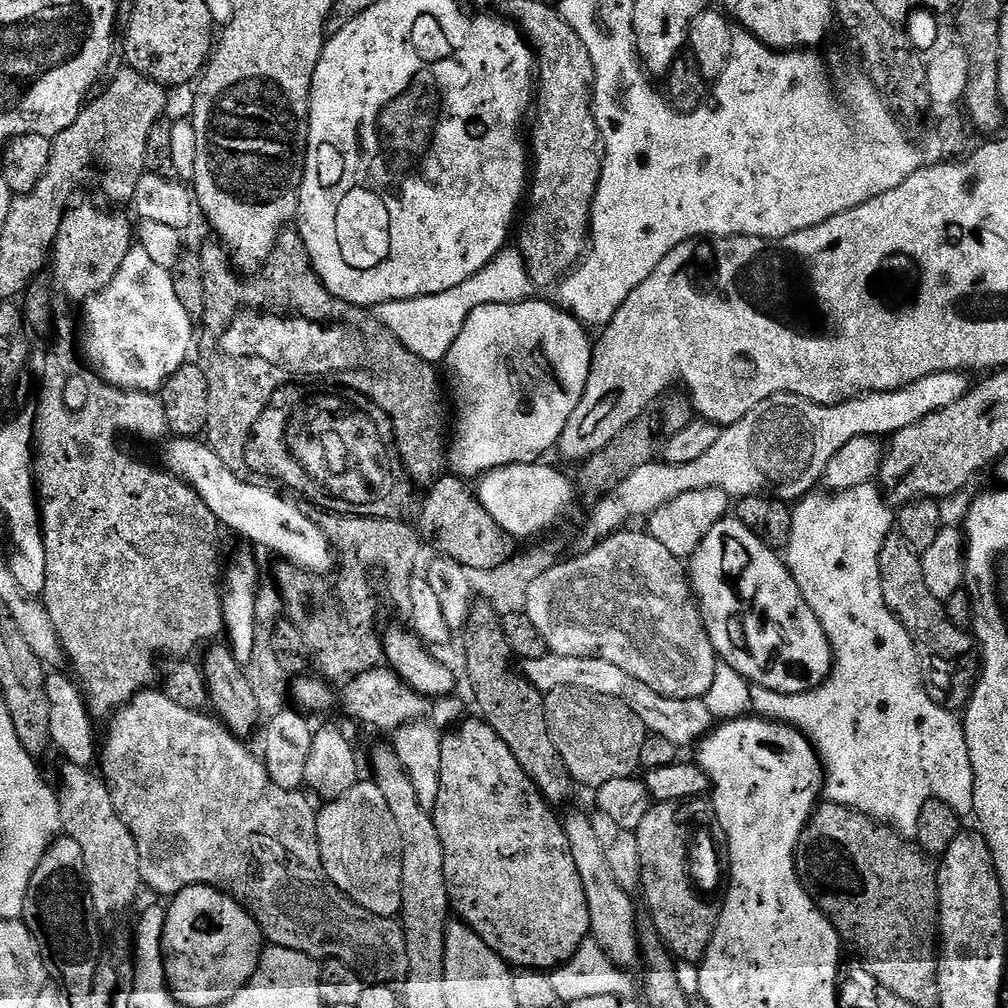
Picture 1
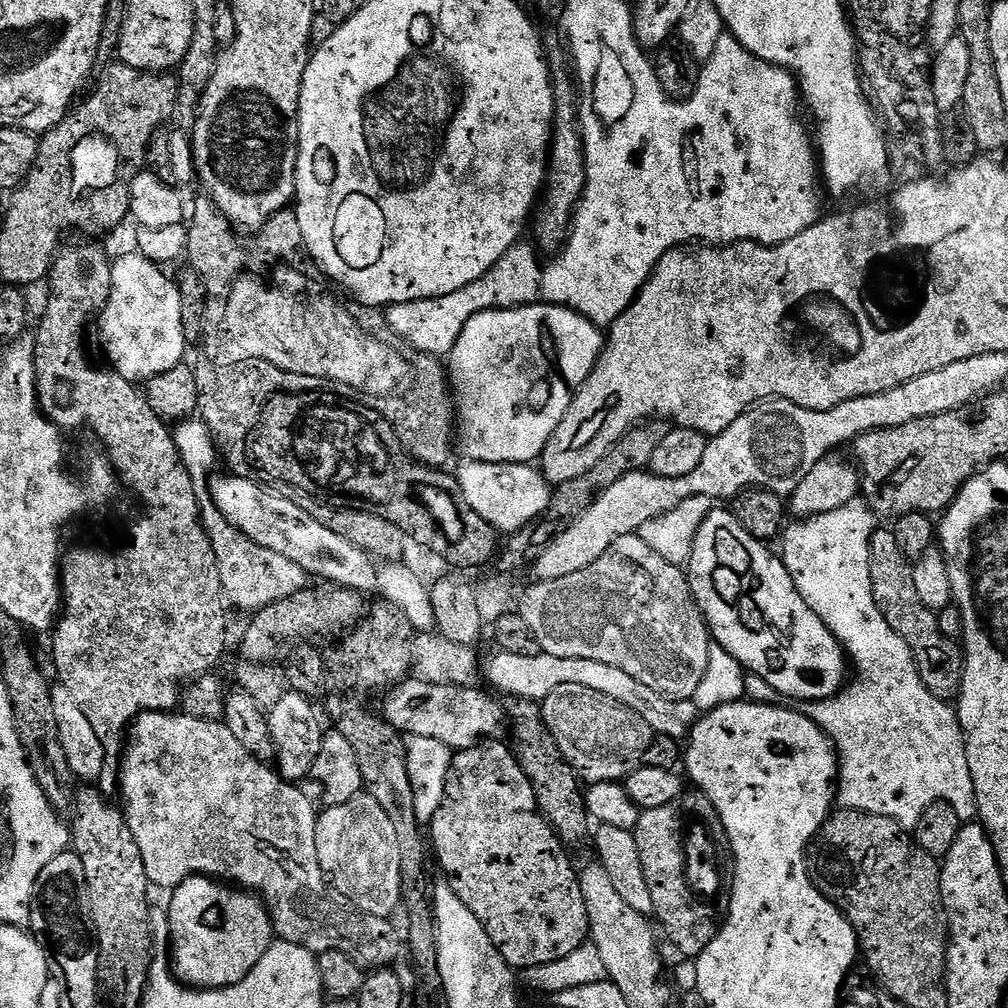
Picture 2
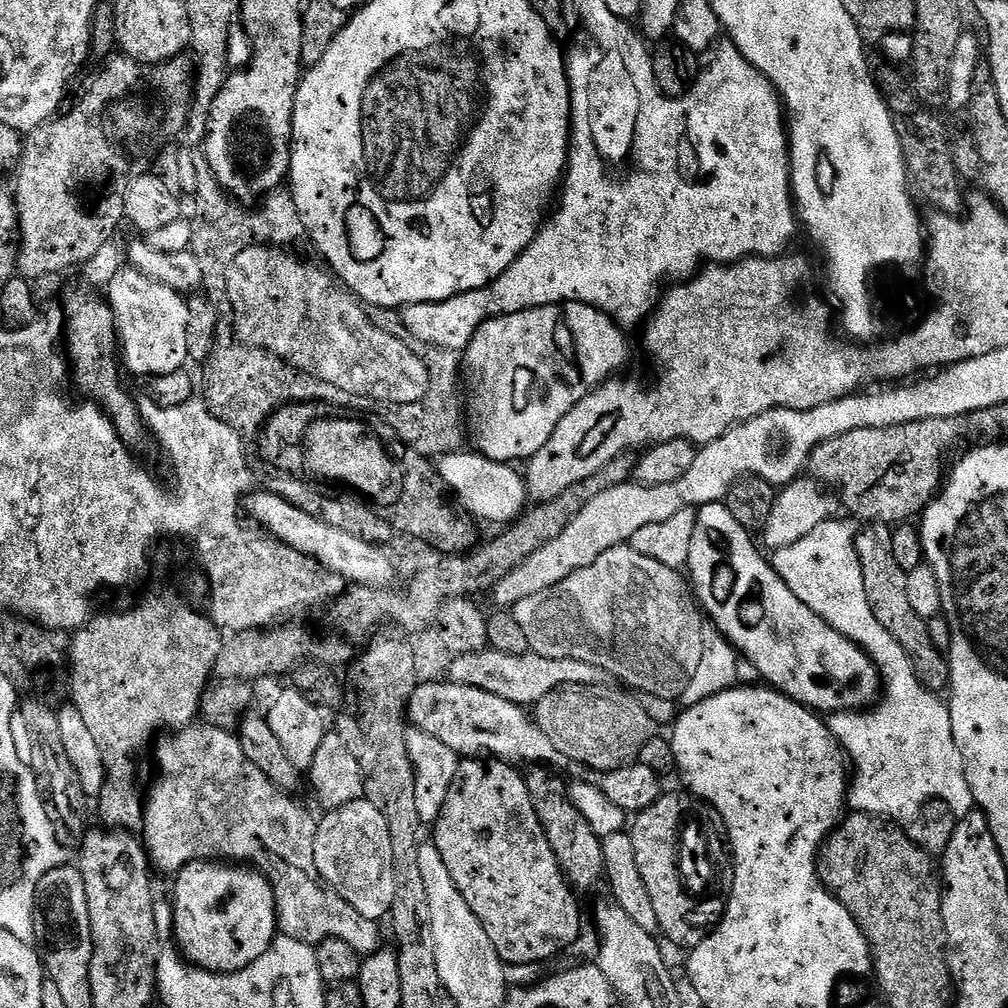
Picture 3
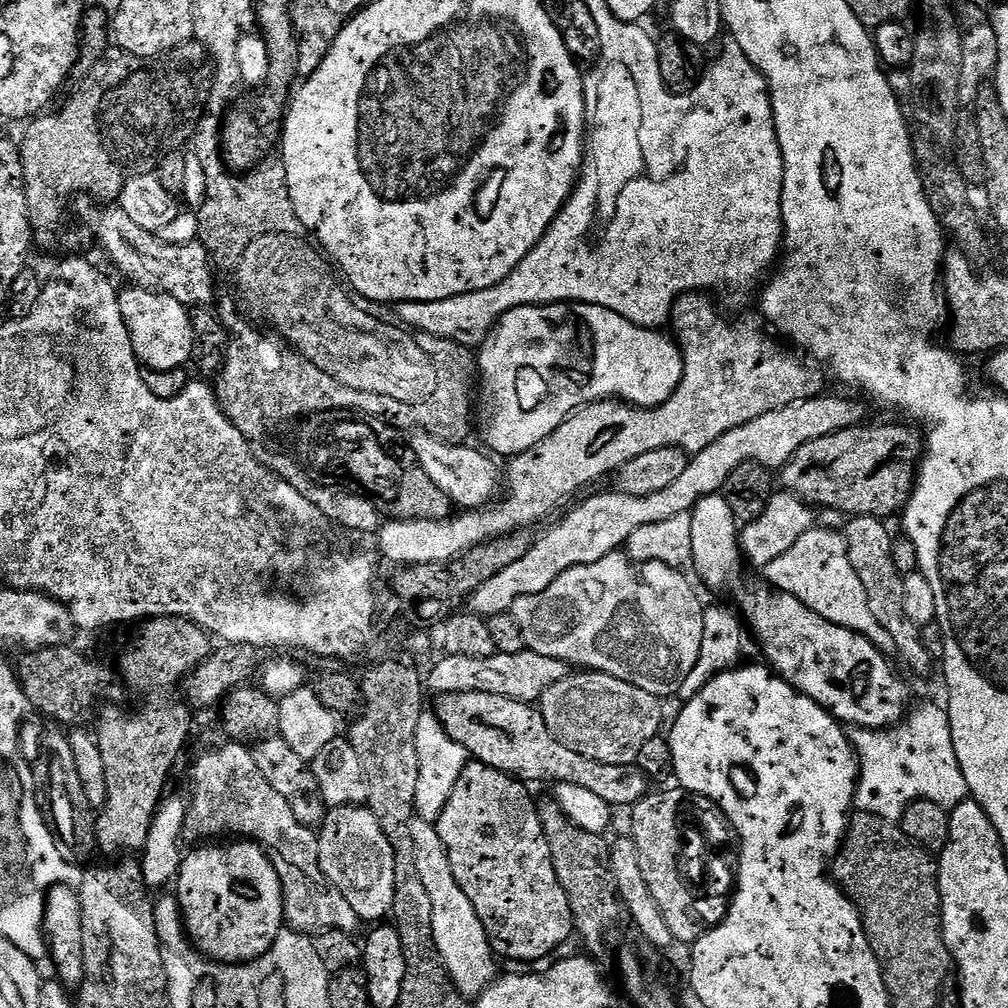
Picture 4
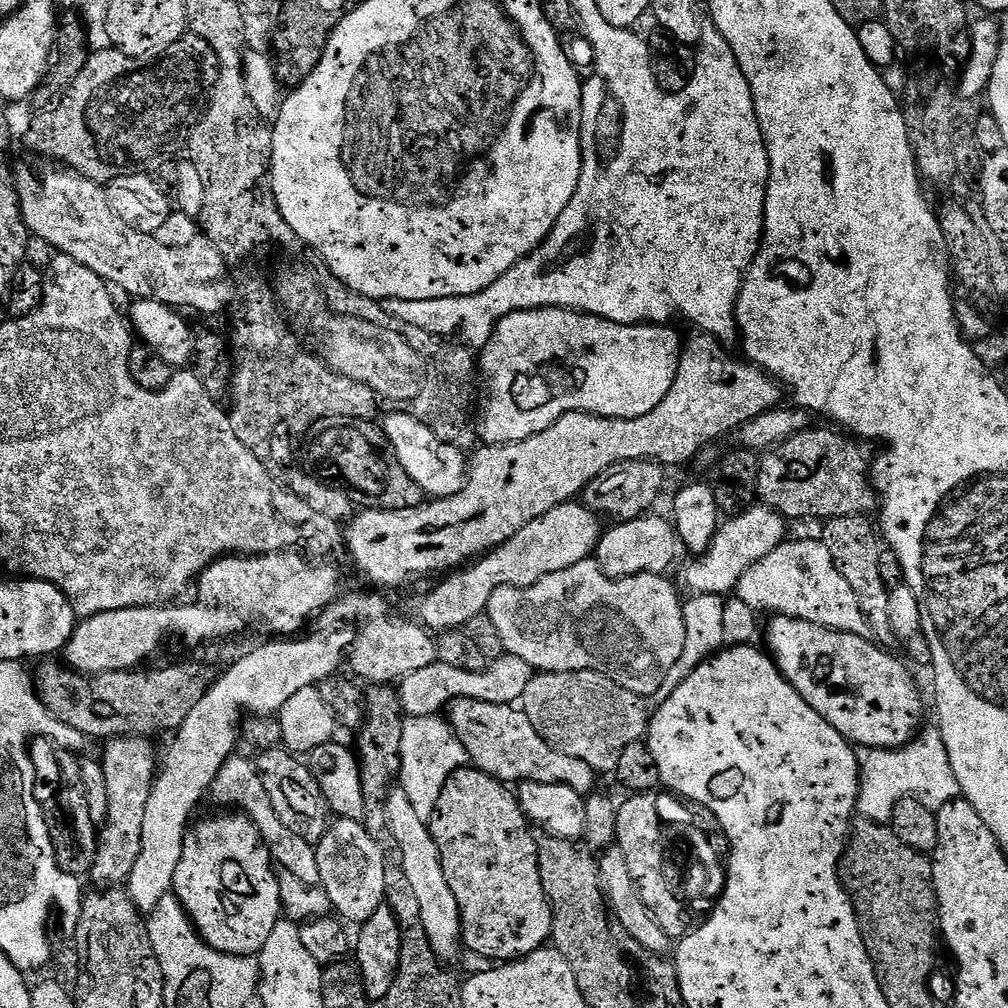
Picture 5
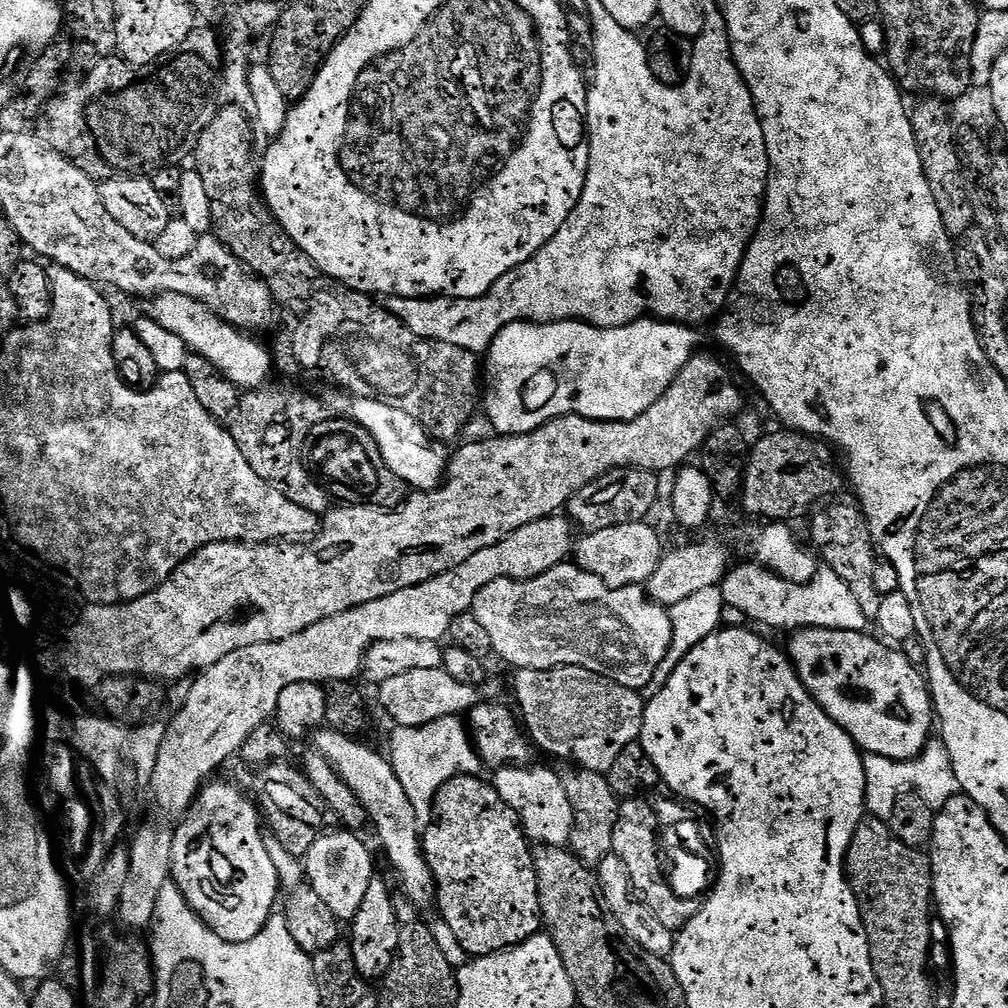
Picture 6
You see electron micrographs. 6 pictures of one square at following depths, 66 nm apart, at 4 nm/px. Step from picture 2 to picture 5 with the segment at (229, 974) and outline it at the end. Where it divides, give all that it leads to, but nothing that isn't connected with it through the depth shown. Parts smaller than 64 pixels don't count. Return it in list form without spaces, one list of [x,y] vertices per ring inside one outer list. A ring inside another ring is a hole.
[[[224,810],[219,814],[221,816],[212,816],[209,820],[197,819],[189,827],[184,835],[182,858],[178,858],[172,886],[201,939],[231,956],[252,956],[266,946],[276,923],[282,919],[281,877],[274,867],[272,853],[264,842],[260,827],[239,810]]]

